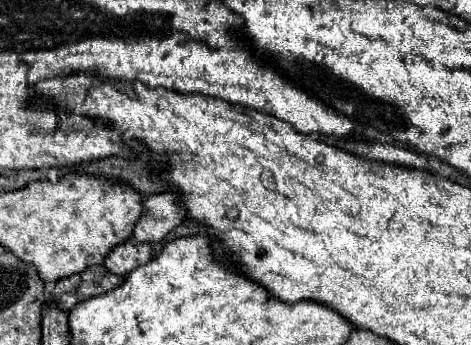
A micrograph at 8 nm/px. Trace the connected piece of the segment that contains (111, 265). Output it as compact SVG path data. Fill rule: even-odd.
M124 242L120 246L116 246L116 250L112 250L106 260L104 266L108 272L118 274L118 276L126 276L130 274L134 268L148 264L152 260L152 246L150 244L136 244L136 242Z

